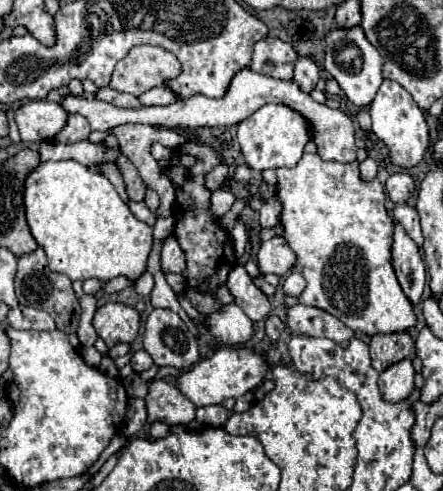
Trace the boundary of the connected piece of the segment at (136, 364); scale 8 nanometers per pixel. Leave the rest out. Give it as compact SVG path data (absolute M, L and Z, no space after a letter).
M137 350L131 356L131 368L133 368L133 372L145 372L151 366L153 366L153 360L151 360L151 356L145 350Z

